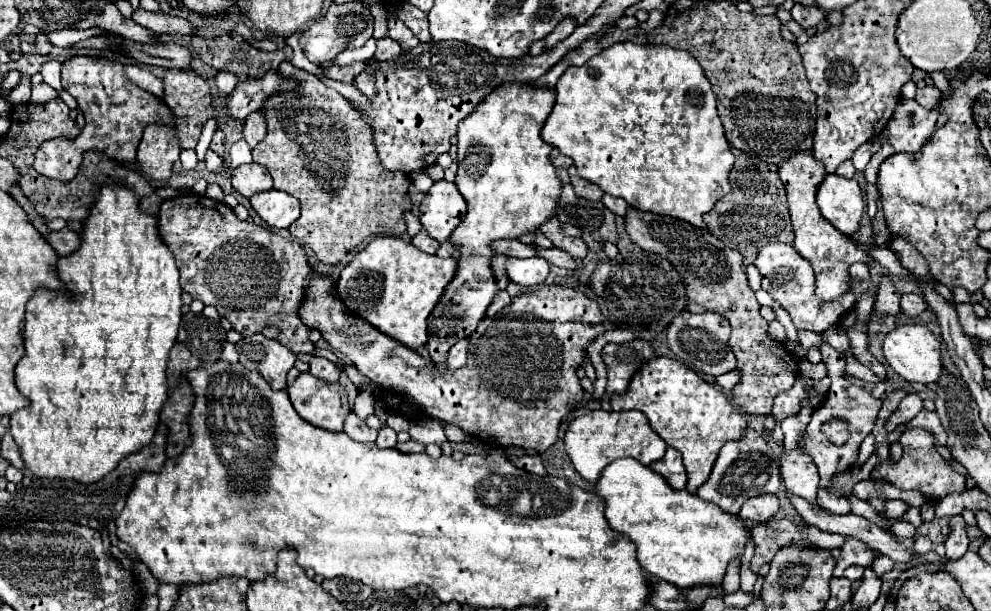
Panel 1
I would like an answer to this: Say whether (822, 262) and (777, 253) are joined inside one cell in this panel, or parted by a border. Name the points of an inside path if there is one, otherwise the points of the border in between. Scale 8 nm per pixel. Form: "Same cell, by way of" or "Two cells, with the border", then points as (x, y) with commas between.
Two cells, with the border (792, 244), (793, 248), (805, 260), (808, 260), (813, 267), (816, 278), (815, 296), (820, 301), (838, 301), (850, 290)

